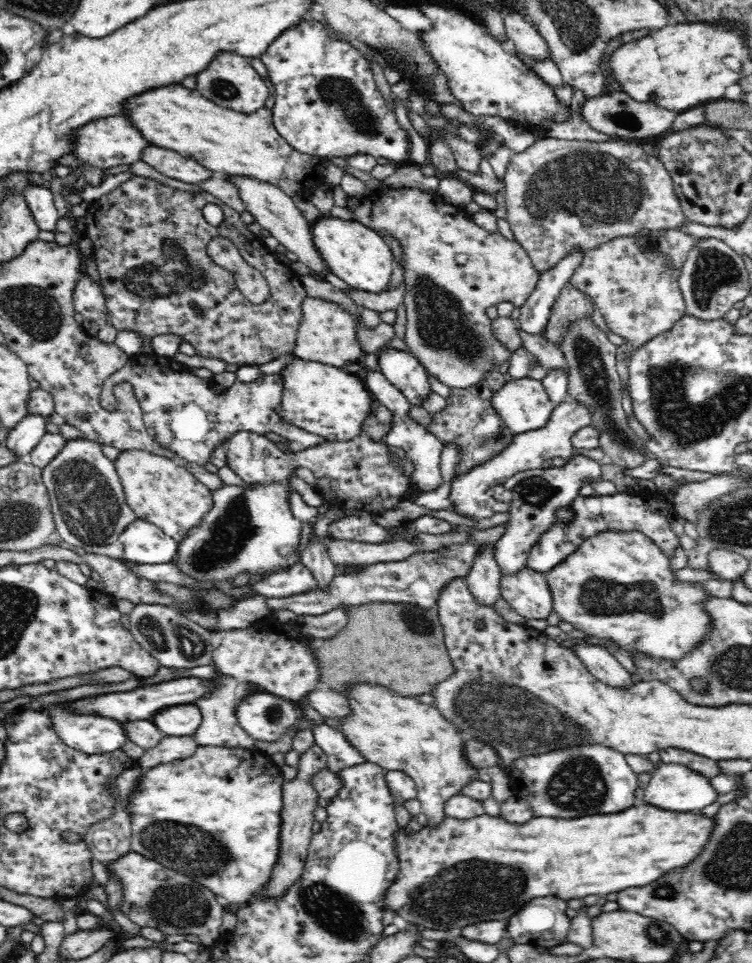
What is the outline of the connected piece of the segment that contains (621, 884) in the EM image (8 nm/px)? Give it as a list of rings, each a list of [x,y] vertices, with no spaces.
[[[640,802],[610,816],[584,816],[574,820],[534,816],[526,824],[512,824],[500,815],[488,813],[474,820],[458,820],[446,812],[439,823],[424,825],[418,831],[408,833],[406,827],[397,828],[393,847],[398,857],[399,874],[386,889],[383,911],[396,914],[392,924],[399,932],[409,927],[449,931],[478,922],[506,921],[532,898],[556,896],[562,900],[578,900],[584,896],[646,886],[664,872],[692,862],[702,850],[710,828],[710,817],[704,818],[697,811],[668,812]]]

